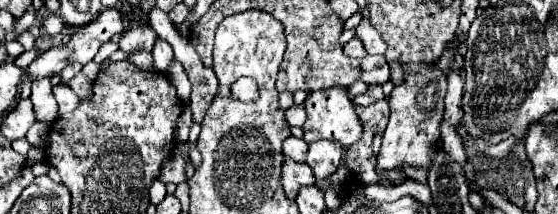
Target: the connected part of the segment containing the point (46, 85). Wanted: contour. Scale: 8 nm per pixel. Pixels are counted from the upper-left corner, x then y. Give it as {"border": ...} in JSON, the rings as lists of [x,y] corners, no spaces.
{"border":[[[34,79],[32,81],[32,95],[30,95],[38,121],[52,123],[58,117],[58,103],[52,95],[50,79]]]}

